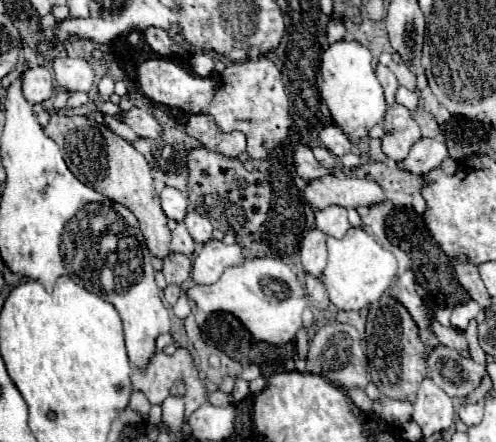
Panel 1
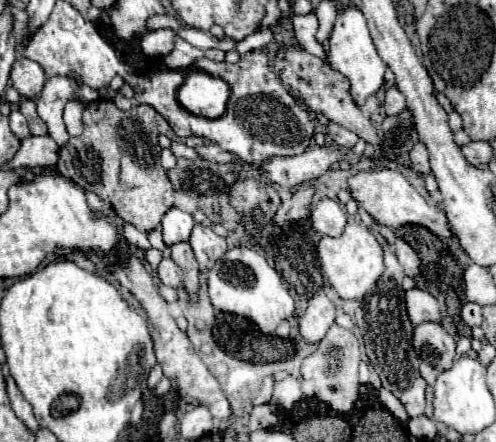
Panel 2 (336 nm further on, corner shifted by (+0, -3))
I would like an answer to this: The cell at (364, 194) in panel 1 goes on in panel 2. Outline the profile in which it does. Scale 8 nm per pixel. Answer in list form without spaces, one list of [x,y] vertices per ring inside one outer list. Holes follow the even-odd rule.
[[[377,169],[377,171],[361,171],[349,179],[349,189],[353,191],[353,199],[359,201],[365,211],[379,223],[387,227],[401,227],[407,223],[423,225],[433,231],[441,241],[453,241],[455,233],[449,227],[443,207],[429,203],[399,171],[395,169]]]

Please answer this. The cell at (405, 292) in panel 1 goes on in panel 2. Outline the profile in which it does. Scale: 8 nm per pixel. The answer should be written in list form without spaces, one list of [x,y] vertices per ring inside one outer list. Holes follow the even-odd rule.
[[[397,239],[395,241],[395,245],[393,245],[393,249],[395,249],[395,255],[397,255],[397,259],[399,259],[399,263],[403,265],[403,269],[405,269],[405,273],[409,275],[409,277],[415,277],[417,273],[419,273],[419,255],[411,249],[411,245],[409,243],[405,243],[403,239]]]

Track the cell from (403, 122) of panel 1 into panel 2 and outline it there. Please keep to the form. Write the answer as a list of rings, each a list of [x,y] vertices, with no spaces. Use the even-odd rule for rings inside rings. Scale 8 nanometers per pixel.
[[[417,143],[411,153],[409,153],[409,159],[411,159],[411,167],[421,173],[421,175],[427,175],[431,173],[431,167],[429,167],[429,151],[425,149],[423,143]]]

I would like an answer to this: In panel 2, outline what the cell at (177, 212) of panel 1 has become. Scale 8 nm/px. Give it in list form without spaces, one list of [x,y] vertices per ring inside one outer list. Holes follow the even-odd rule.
[[[171,207],[161,219],[161,231],[165,245],[175,245],[181,241],[189,241],[195,219],[191,213],[185,213],[177,207]]]

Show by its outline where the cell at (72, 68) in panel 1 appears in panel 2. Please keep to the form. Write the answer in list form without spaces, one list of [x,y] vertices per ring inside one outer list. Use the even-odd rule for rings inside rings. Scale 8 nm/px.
[[[51,77],[45,81],[41,95],[37,97],[37,113],[47,123],[51,139],[62,148],[70,136],[63,122],[63,107],[69,99],[81,97],[79,91],[73,89],[67,77]]]

